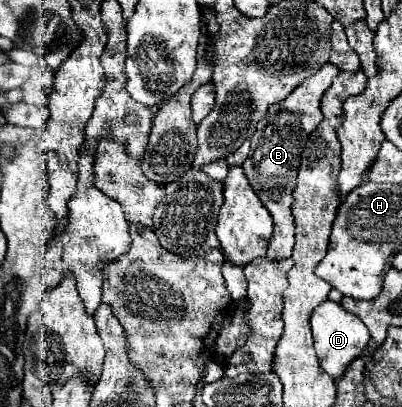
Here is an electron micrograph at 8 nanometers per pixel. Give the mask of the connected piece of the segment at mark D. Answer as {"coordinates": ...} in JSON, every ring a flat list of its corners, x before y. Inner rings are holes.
{"coordinates":[[325,300,323,304,319,304,313,310,313,314,311,314,311,330,313,330,313,338,315,338,315,350,317,350,317,356,319,356,319,364,333,378,339,378,345,372,345,368,357,356,361,356,363,348,371,340,365,324,355,314,347,312,345,308,341,308,339,302,331,302,331,300]]}

